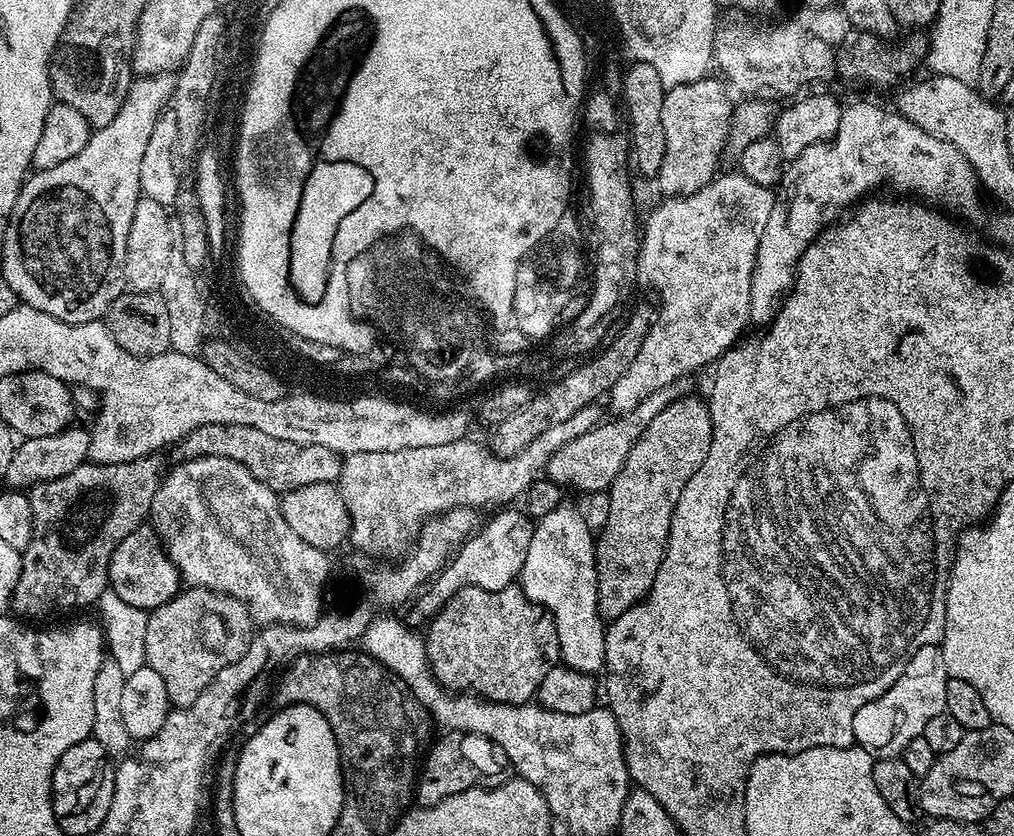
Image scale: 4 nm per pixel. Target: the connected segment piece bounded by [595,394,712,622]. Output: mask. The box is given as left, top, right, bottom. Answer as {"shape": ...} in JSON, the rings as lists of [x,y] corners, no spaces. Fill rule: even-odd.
{"shape":[[[684,394],[668,404],[662,413],[664,420],[672,416],[672,436],[664,436],[668,428],[650,422],[637,438],[607,493],[608,517],[604,520],[604,529],[598,532],[595,547],[599,614],[608,622],[639,604],[652,589],[668,544],[674,506],[678,506],[686,482],[690,482],[694,470],[704,461],[700,436],[696,436],[696,440],[692,440],[692,436],[676,436],[676,416],[696,416],[696,420],[704,420],[704,416],[712,416],[707,403]]]}

